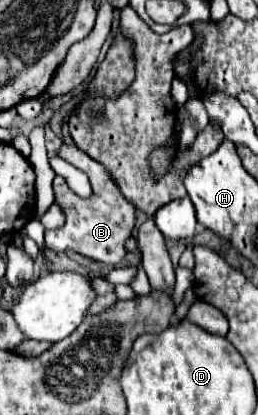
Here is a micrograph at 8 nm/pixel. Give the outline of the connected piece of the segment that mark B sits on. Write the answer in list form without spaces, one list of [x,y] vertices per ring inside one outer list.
[[[62,145],[60,157],[66,159],[68,163],[72,163],[74,167],[78,167],[80,171],[84,171],[90,177],[94,193],[88,199],[80,199],[76,193],[72,193],[68,189],[68,185],[62,177],[54,179],[56,203],[60,203],[60,207],[64,209],[66,223],[60,229],[46,231],[46,247],[52,249],[52,251],[72,249],[80,255],[86,255],[86,257],[94,259],[94,261],[108,263],[108,265],[118,265],[128,253],[126,251],[126,241],[132,237],[132,229],[134,229],[134,221],[136,221],[136,207],[122,197],[122,193],[114,185],[110,173],[98,161],[90,159],[84,151],[80,151],[78,147]]]

